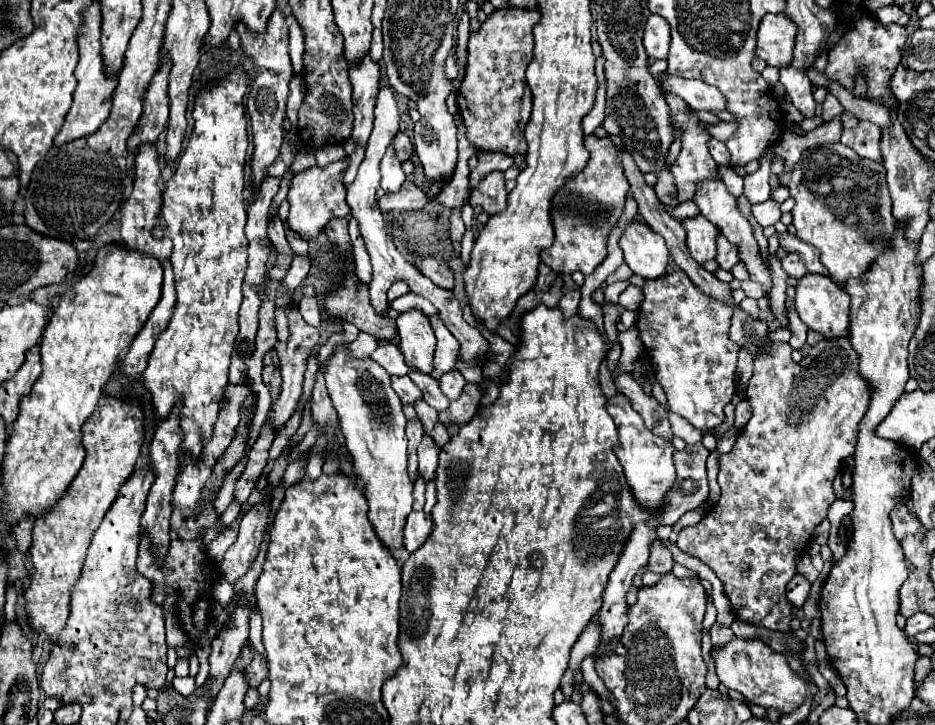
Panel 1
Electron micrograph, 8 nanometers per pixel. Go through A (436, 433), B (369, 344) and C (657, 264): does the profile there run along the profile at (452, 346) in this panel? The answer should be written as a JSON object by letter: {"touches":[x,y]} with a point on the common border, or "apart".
{"A":"apart","B":"apart","C":"apart"}

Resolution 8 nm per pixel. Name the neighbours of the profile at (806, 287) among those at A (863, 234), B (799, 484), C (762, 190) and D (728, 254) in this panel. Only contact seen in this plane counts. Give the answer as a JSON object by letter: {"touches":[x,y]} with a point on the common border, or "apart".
{"A":{"touches":[835,281]},"B":{"touches":[836,337]},"C":"apart","D":"apart"}

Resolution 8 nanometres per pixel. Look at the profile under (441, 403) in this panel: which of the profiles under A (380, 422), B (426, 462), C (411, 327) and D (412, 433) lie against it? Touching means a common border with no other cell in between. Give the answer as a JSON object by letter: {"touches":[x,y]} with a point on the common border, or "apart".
{"A":"apart","B":"apart","C":{"touches":[421,371]},"D":"apart"}

